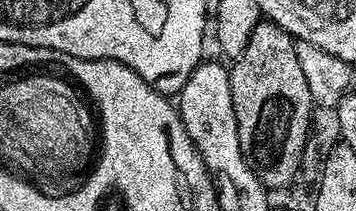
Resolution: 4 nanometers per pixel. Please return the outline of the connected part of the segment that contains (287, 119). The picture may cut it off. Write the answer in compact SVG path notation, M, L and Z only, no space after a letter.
M262 20L254 28L254 32L250 32L250 41L246 44L242 56L235 58L230 66L230 90L234 96L234 116L238 120L238 138L242 144L242 152L246 156L246 160L250 164L254 176L258 176L258 180L262 180L262 184L267 186L269 191L272 192L286 189L287 186L295 180L296 173L301 173L304 164L304 150L310 144L308 129L312 126L312 110L314 111L314 103L310 96L310 88L306 85L306 75L303 74L302 67L298 64L296 44L297 39L287 34L281 26L267 20Z

